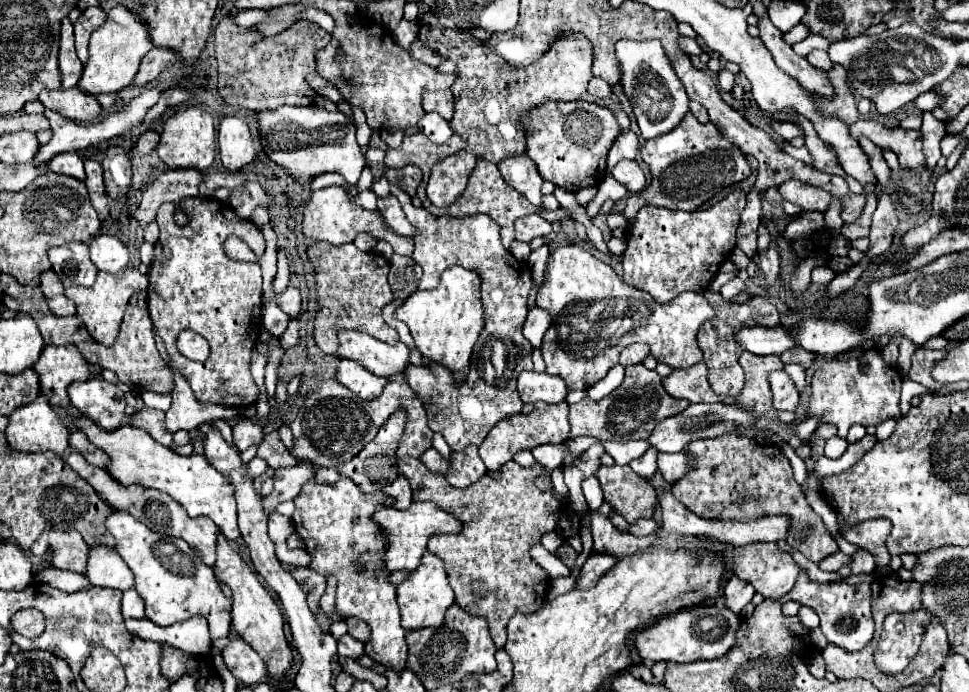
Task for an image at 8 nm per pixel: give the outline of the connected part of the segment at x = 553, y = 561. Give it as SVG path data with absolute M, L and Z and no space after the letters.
M534 546L532 548L532 556L536 558L538 564L542 564L544 570L548 570L550 578L558 578L558 576L570 576L570 568L552 552L548 552L544 546Z

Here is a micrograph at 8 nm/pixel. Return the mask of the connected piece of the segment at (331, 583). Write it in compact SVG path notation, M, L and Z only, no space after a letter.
M328 578L328 586L326 586L326 594L322 596L322 600L320 600L320 608L326 612L326 616L330 618L330 620L340 620L338 618L338 614L334 612L334 588L336 588L336 580L334 578Z

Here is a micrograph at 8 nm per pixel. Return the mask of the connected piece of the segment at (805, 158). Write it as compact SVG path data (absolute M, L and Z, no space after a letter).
M784 142L784 152L788 152L792 158L796 158L796 160L802 160L802 162L806 162L808 166L812 166L812 162L810 162L810 154L808 154L808 150L802 146L802 148L794 148L794 146L790 146L788 142Z

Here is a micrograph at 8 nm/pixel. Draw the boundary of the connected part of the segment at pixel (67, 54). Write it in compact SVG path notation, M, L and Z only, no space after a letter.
M68 18L62 20L62 30L60 30L60 50L58 50L58 70L60 70L60 82L62 88L72 88L80 82L82 76L82 62L76 56L74 50L74 32L72 24Z

